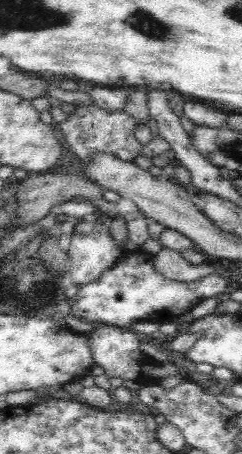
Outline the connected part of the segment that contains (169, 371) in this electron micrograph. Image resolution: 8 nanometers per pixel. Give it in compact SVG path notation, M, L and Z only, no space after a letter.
M100 325L89 335L89 349L94 360L94 364L105 371L105 375L110 378L120 378L135 381L137 378L147 376L147 378L166 378L168 376L179 376L178 368L173 362L166 361L159 363L153 361L141 353L140 340L136 332L127 330L124 327L112 327Z

